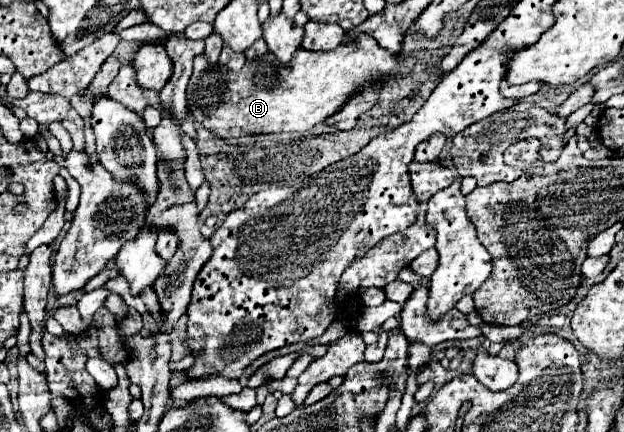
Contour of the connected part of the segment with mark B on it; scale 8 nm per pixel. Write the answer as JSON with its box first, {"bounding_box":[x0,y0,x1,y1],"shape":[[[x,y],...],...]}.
{"bounding_box":[187,35,413,145],"shape":[[[361,35],[355,43],[341,43],[327,53],[297,49],[289,63],[277,63],[267,51],[261,59],[247,61],[239,73],[233,73],[219,63],[213,65],[205,55],[199,55],[195,57],[193,75],[189,79],[187,101],[195,121],[207,127],[215,137],[229,145],[253,145],[255,139],[247,137],[307,131],[321,123],[321,119],[333,115],[363,83],[405,75],[413,65],[413,57],[395,57],[381,49],[369,35]]]}

